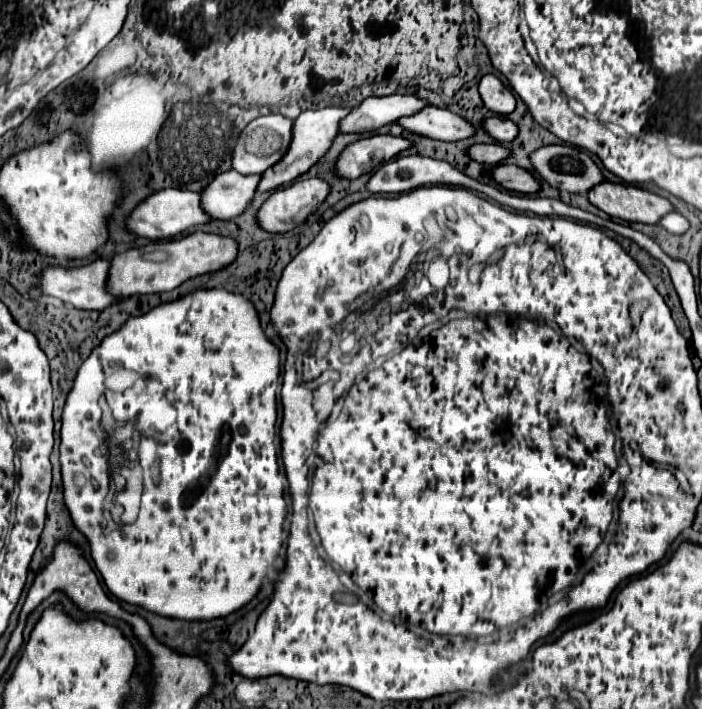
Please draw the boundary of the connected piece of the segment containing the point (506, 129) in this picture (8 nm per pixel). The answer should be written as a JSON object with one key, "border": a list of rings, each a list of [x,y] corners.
{"border":[[[488,117],[488,119],[484,119],[482,127],[498,143],[512,141],[516,137],[516,133],[518,133],[518,127],[510,119],[506,119],[506,117]]]}

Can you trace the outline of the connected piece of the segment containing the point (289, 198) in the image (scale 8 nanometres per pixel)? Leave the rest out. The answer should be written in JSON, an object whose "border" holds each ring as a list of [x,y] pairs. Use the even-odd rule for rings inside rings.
{"border":[[[298,179],[284,189],[276,189],[256,213],[256,223],[268,233],[286,233],[304,223],[328,195],[322,179]]]}

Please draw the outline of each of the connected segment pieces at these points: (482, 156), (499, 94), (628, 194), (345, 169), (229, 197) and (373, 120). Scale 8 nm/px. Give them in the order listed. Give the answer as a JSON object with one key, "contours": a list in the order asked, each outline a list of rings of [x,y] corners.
{"contours":[[[[498,143],[492,145],[472,145],[468,147],[466,155],[478,163],[486,163],[486,165],[494,165],[494,163],[502,163],[508,157],[508,149],[500,147]]],[[[484,75],[480,81],[480,97],[484,105],[496,113],[496,115],[510,115],[516,107],[516,99],[510,93],[510,89],[504,87],[504,83],[496,75]]],[[[598,183],[588,191],[588,201],[610,217],[636,223],[658,223],[658,219],[672,211],[672,205],[640,187],[622,183]]],[[[370,135],[344,147],[336,161],[336,175],[342,179],[356,179],[370,173],[378,165],[390,161],[400,151],[408,149],[410,141],[392,135]]],[[[234,169],[224,171],[200,191],[200,207],[212,219],[232,219],[248,207],[258,181],[260,175],[240,175]]],[[[388,95],[388,97],[366,97],[360,105],[352,107],[350,113],[340,121],[340,133],[366,133],[382,125],[394,123],[398,117],[416,113],[426,105],[422,99],[412,95]]]]}

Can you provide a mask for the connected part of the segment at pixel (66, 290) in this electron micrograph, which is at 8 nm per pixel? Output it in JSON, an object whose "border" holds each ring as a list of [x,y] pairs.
{"border":[[[96,259],[88,265],[82,267],[62,267],[62,265],[48,265],[42,269],[42,273],[38,275],[38,285],[42,289],[42,293],[46,295],[54,295],[60,301],[76,307],[76,309],[96,309],[102,311],[104,307],[108,307],[114,297],[110,297],[104,291],[104,283],[106,283],[106,273],[108,273],[108,261],[106,259]]]}

